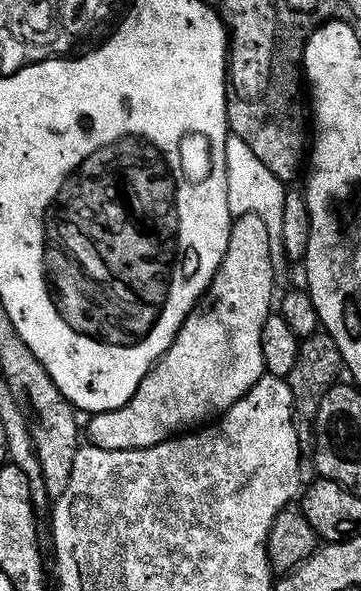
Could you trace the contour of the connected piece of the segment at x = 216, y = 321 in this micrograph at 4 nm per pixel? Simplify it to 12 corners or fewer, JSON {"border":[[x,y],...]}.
{"border":[[236,215],[208,297],[83,434],[151,448],[265,374],[267,224]]}

